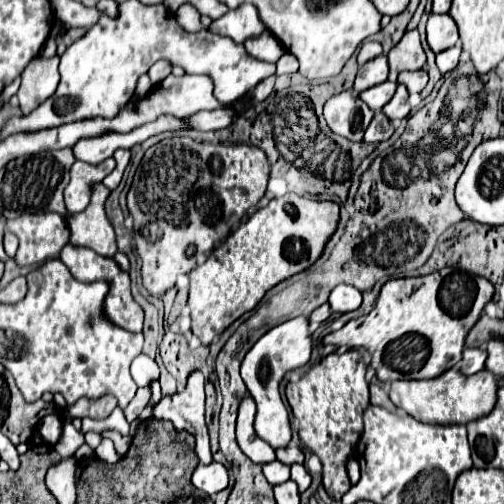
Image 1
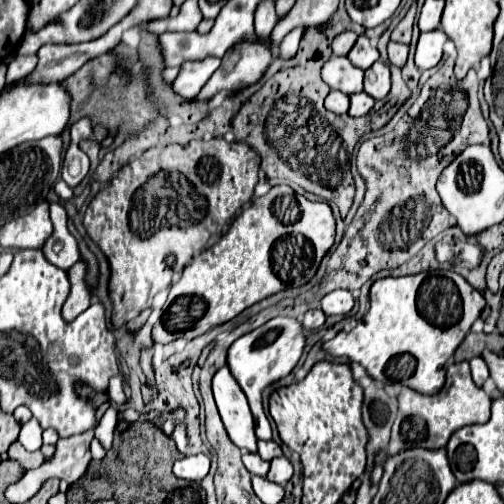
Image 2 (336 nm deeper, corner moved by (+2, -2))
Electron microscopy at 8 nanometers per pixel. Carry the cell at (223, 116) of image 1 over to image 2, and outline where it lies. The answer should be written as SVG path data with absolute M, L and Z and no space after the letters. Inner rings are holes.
M265 1L257 7L257 13L255 13L255 31L261 39L269 37L273 27L277 25L277 19L279 15L275 13L275 3L273 1Z

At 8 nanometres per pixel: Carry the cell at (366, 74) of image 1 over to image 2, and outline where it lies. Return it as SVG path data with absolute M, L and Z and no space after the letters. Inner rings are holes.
M359 37L357 43L355 43L355 47L351 49L351 53L347 57L349 57L349 61L355 67L359 67L359 69L365 71L367 67L371 67L379 59L379 51L377 51L377 47L367 37Z

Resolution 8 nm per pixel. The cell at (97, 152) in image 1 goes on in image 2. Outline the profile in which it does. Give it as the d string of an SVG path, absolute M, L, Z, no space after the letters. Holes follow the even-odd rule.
M257 39L257 43L241 43L233 47L223 57L221 67L201 89L195 101L211 101L217 93L223 91L227 93L227 97L235 97L243 89L261 81L273 61L267 43L269 39Z

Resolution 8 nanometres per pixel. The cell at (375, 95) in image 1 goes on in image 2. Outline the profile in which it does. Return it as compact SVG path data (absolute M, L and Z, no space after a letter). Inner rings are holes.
M331 57L321 69L323 81L345 95L363 91L363 71L353 67L347 57Z

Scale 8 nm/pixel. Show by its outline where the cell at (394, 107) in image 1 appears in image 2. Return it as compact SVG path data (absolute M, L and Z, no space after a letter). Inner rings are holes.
M373 63L373 67L369 67L365 71L365 93L369 93L373 99L381 101L385 99L385 95L389 95L391 91L391 73L389 67L385 63Z

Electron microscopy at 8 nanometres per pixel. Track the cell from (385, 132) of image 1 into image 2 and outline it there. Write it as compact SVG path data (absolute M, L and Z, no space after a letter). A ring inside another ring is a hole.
M355 93L355 95L351 95L349 115L351 117L365 117L373 109L373 103L375 103L375 99L371 95L367 95L367 93Z

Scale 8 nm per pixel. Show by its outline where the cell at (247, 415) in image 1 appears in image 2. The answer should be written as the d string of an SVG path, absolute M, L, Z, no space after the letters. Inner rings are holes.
M223 367L213 377L213 395L215 403L219 407L219 415L225 423L225 429L231 437L231 441L239 449L247 449L251 453L257 453L257 437L255 437L255 419L251 415L249 403L237 385L237 381L231 377L229 367Z

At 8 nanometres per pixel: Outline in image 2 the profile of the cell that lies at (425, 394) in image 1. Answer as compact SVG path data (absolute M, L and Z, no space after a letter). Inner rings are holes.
M453 363L447 369L447 381L443 389L435 395L421 395L409 387L403 387L399 393L399 413L393 423L391 431L391 443L387 447L387 453L399 453L407 447L445 447L449 437L465 427L475 423L485 423L491 417L491 397L473 383L469 363Z

